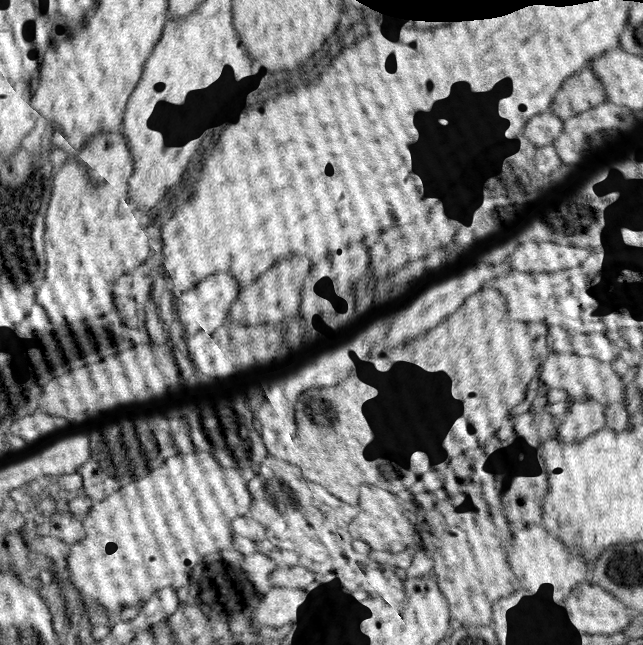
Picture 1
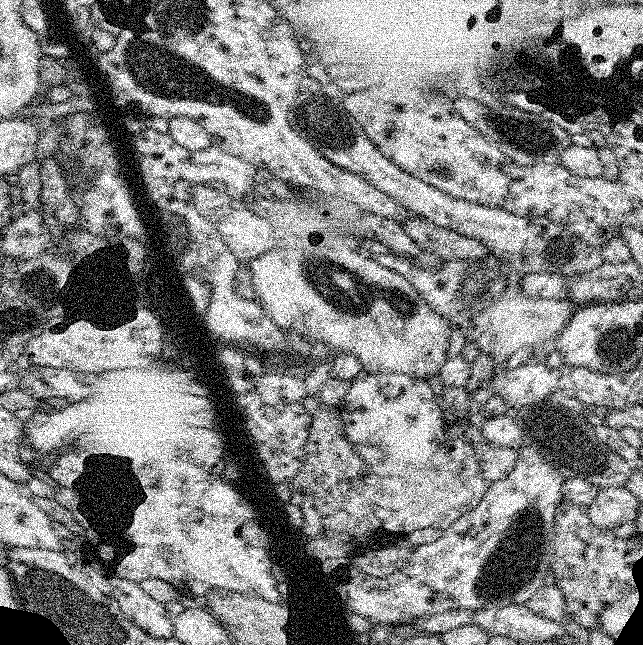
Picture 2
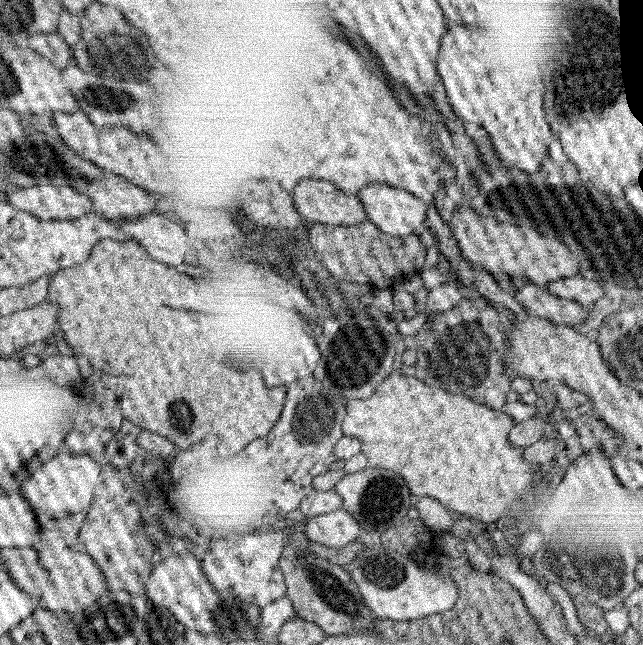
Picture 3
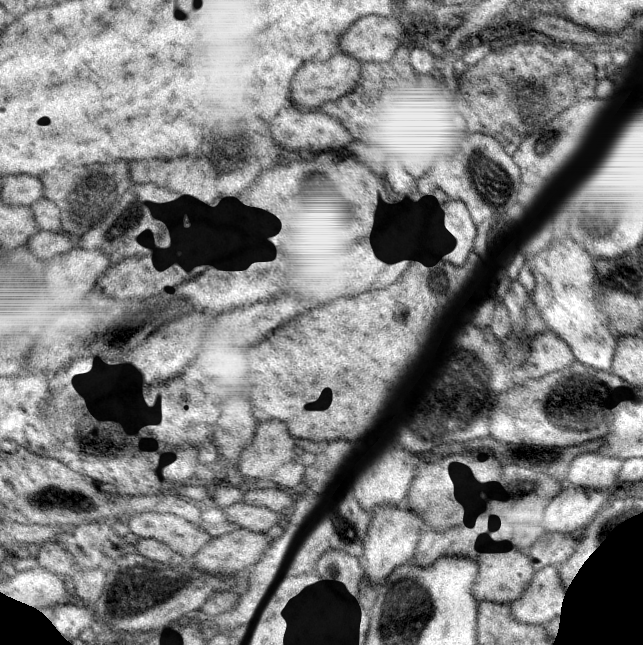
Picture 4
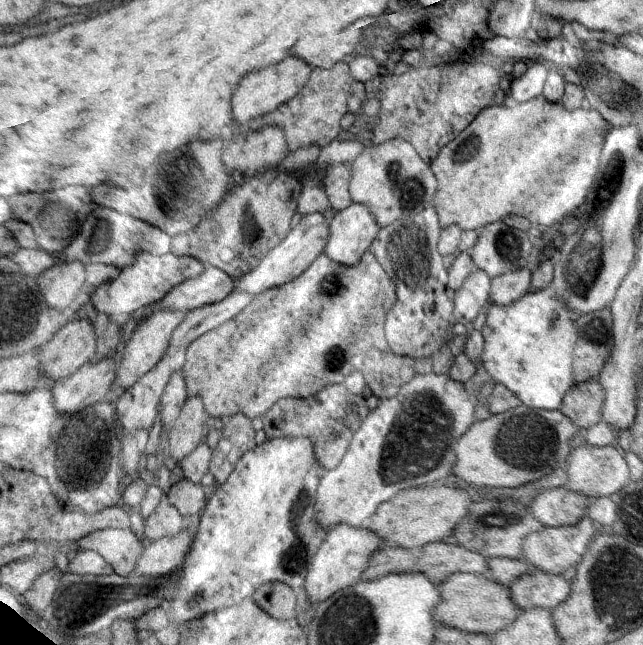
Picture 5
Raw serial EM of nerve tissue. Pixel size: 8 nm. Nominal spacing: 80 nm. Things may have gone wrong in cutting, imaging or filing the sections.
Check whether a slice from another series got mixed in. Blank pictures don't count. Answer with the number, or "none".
2

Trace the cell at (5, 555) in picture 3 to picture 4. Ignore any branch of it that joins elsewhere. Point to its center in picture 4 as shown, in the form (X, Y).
(467, 541)

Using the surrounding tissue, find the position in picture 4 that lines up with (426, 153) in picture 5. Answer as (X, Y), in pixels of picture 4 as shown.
(511, 143)

